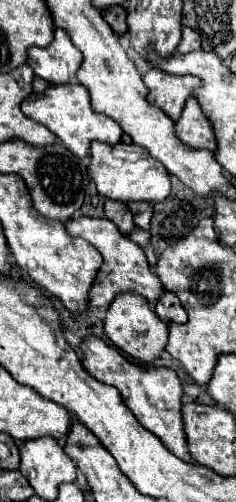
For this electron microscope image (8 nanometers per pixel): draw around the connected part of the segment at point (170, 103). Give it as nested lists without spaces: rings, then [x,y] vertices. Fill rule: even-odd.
[[[150,68],[144,74],[144,84],[150,90],[148,102],[170,114],[170,118],[176,122],[184,110],[186,100],[202,82],[194,76],[172,76],[160,68]]]

